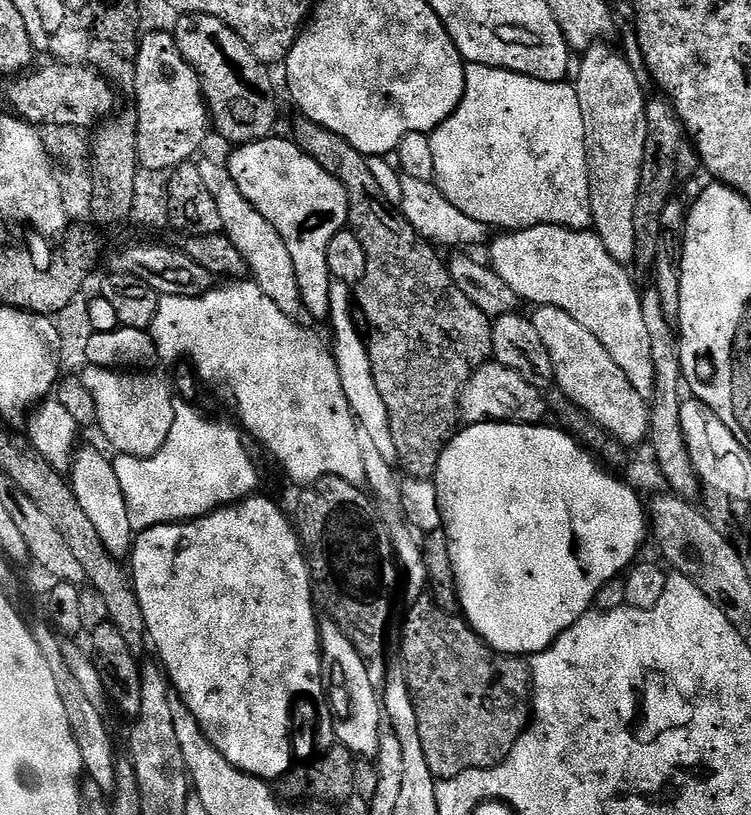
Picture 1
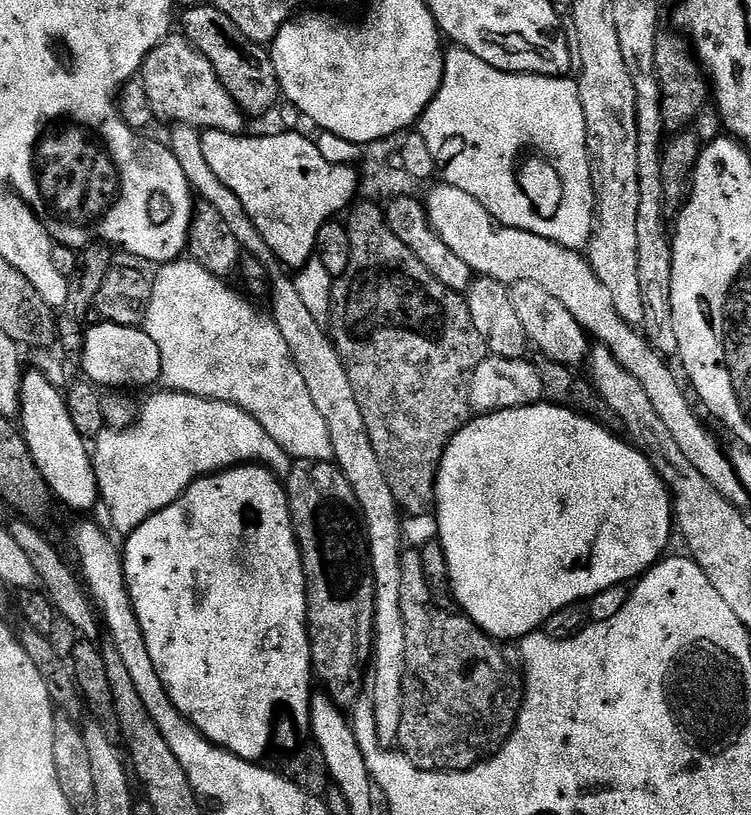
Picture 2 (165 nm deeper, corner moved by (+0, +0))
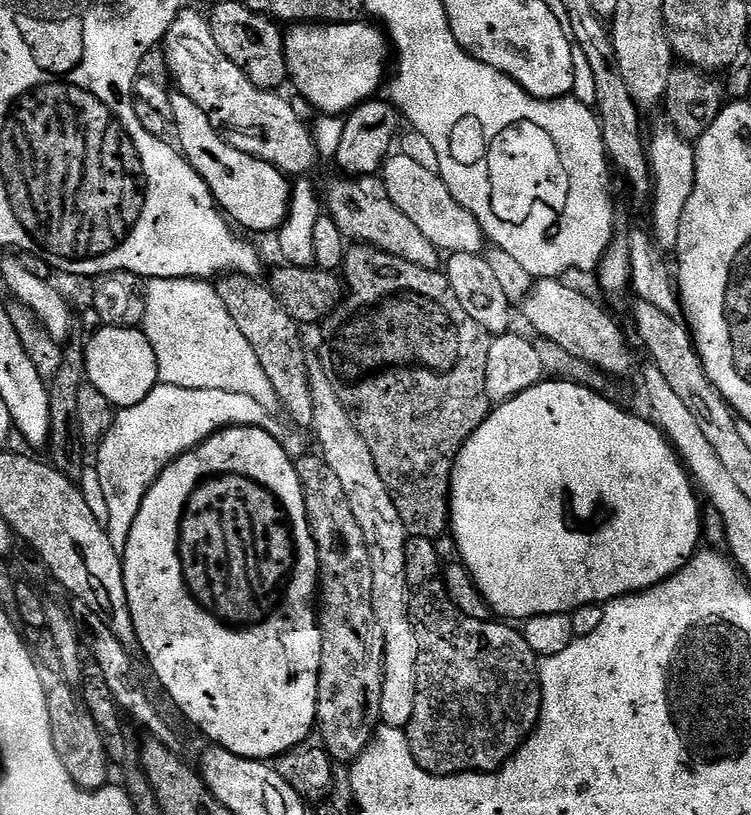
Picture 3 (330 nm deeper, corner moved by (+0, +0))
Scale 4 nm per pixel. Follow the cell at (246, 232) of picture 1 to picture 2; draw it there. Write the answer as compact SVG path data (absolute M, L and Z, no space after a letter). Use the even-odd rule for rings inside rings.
M173 123L171 128L172 140L170 139L170 147L174 158L178 158L178 162L182 166L182 174L186 174L189 188L203 203L214 206L214 210L218 210L218 214L222 214L222 219L226 222L226 226L230 226L234 238L238 238L241 249L247 255L258 258L267 266L270 277L270 293L272 292L270 315L278 326L278 330L282 330L282 338L286 342L286 346L290 346L290 354L294 358L294 366L298 366L298 374L302 374L302 378L306 381L306 387L310 389L310 398L314 398L314 404L318 406L318 410L322 413L322 418L326 418L326 424L330 426L334 463L346 474L346 478L360 503L360 509L364 515L364 527L368 533L368 554L372 566L372 577L376 583L376 614L374 617L374 625L376 624L374 672L376 668L376 677L373 680L371 677L370 680L370 694L374 698L376 738L381 745L395 745L398 741L398 726L402 726L404 671L406 670L406 626L402 618L402 562L400 561L402 545L405 543L402 531L402 510L396 505L396 499L390 490L388 476L382 470L382 462L378 462L378 454L374 454L374 446L370 442L370 434L366 430L364 415L354 398L354 386L350 386L350 378L346 374L346 366L342 366L342 358L338 358L336 346L332 342L331 335L326 331L325 325L321 321L316 320L314 314L310 314L310 309L304 305L303 299L298 294L298 286L295 279L277 263L276 255L272 253L270 246L262 238L258 226L254 226L250 214L246 214L242 202L238 202L238 196L220 181L218 174L214 174L214 170L210 170L210 162L206 162L206 157L202 154L201 129L191 128L189 124L177 123Z

